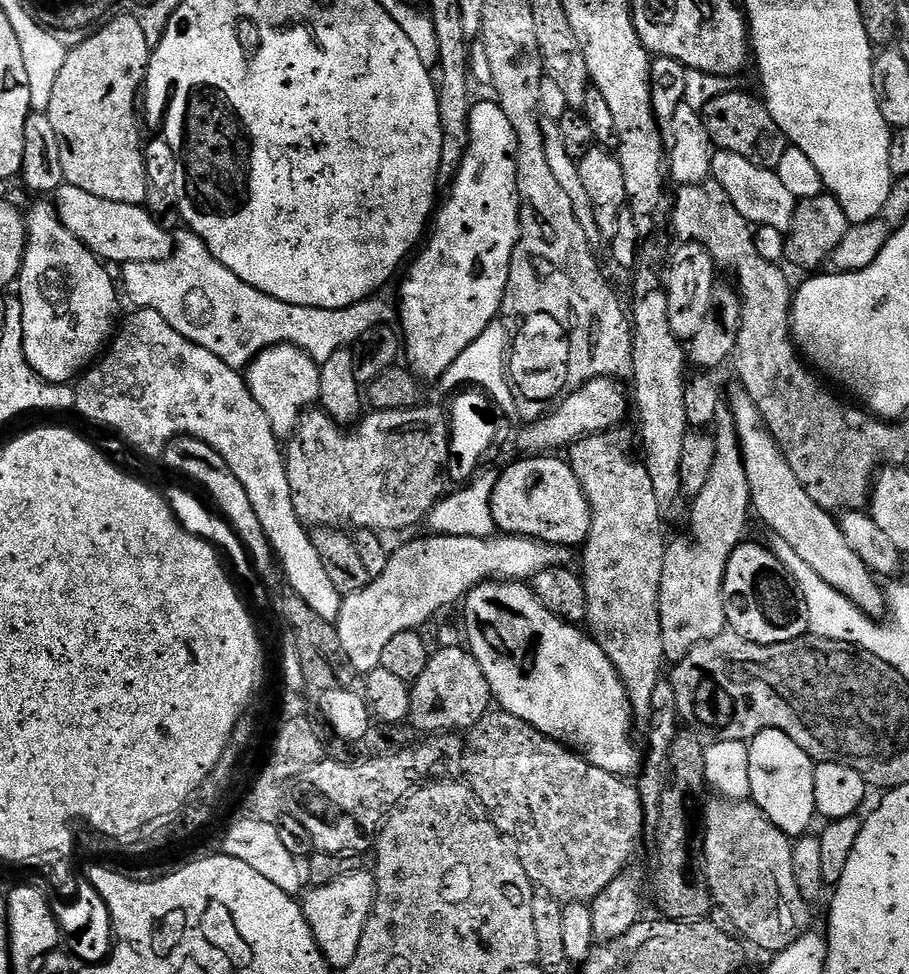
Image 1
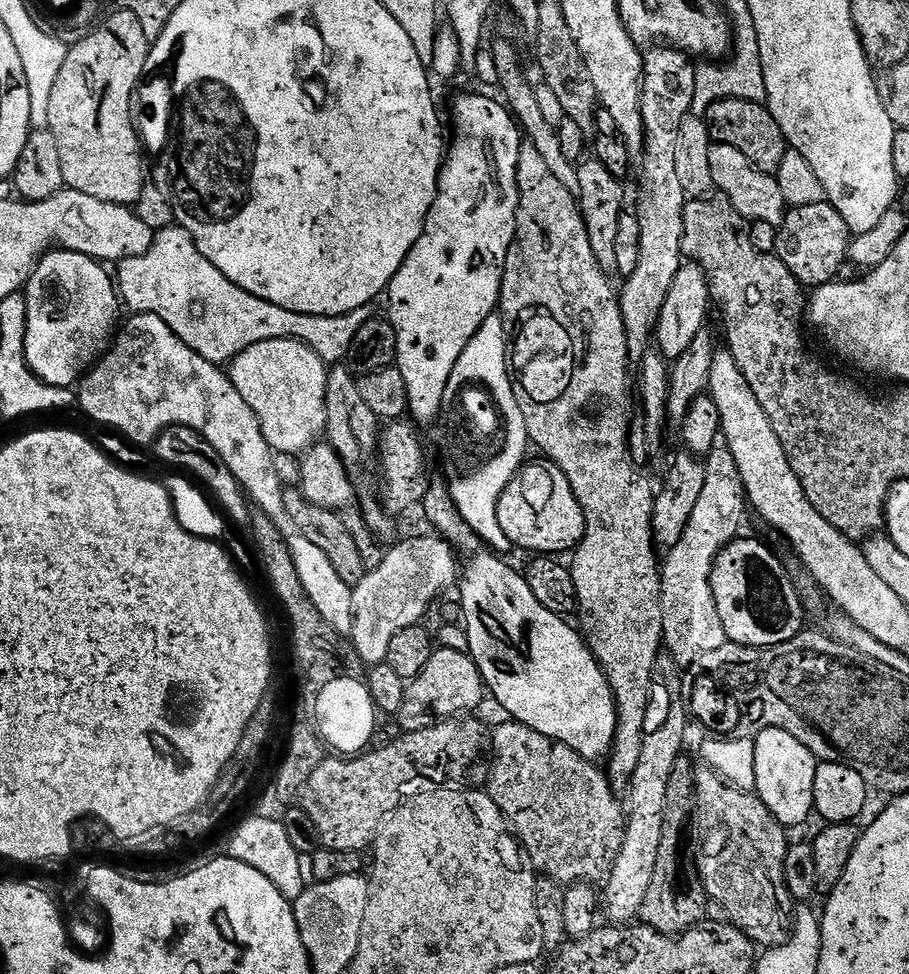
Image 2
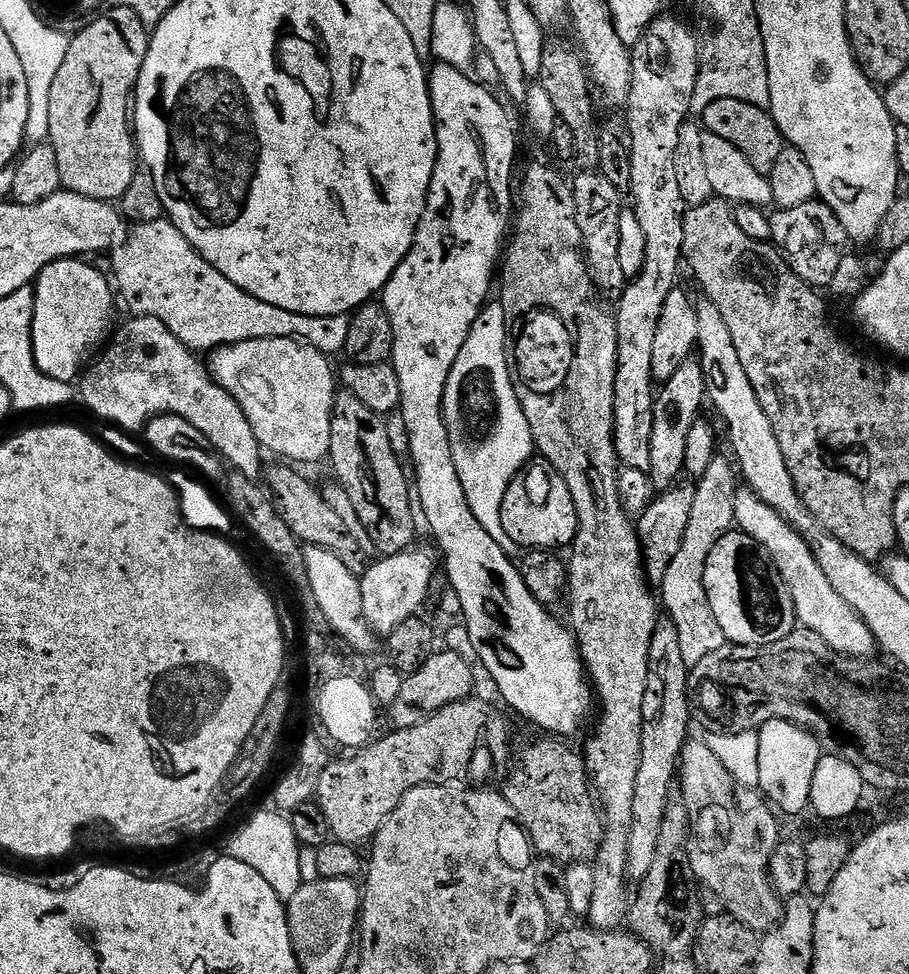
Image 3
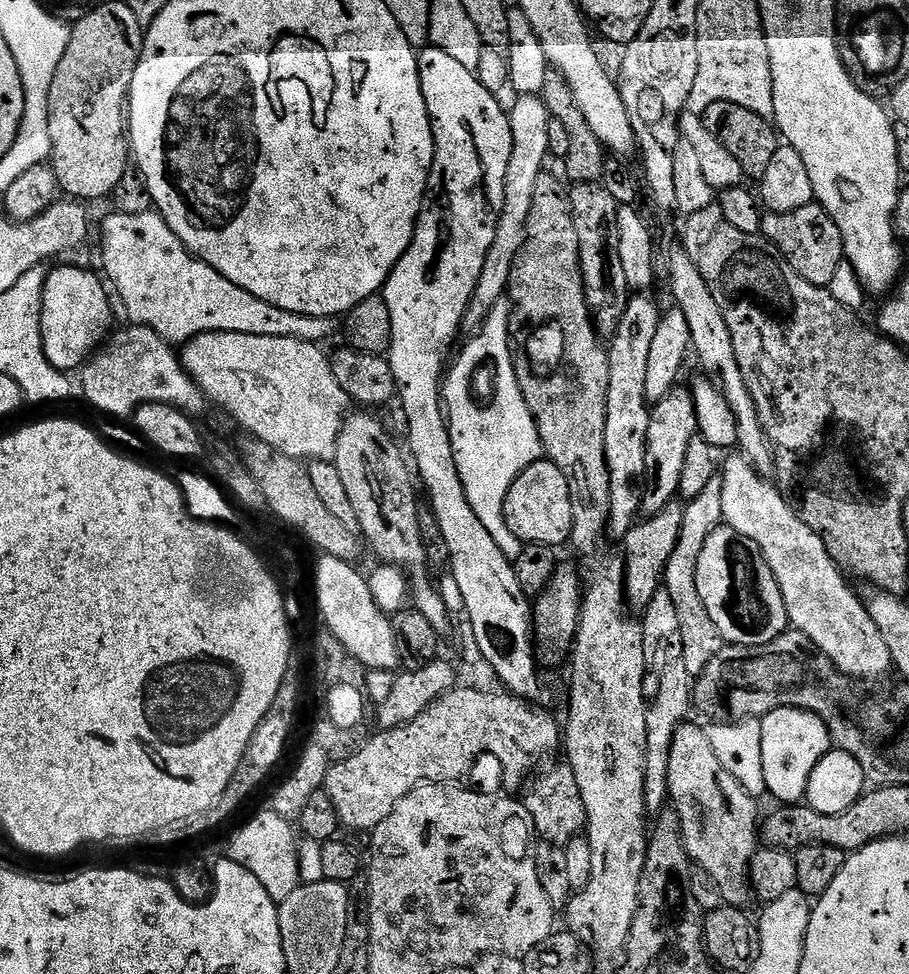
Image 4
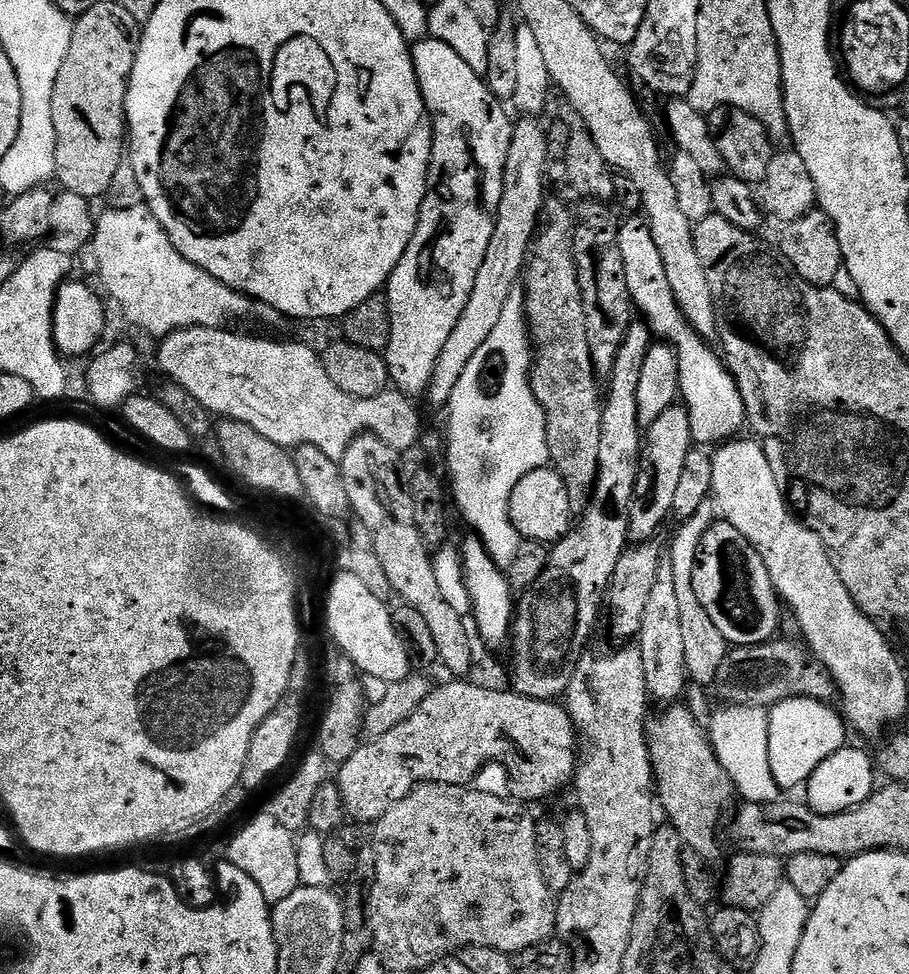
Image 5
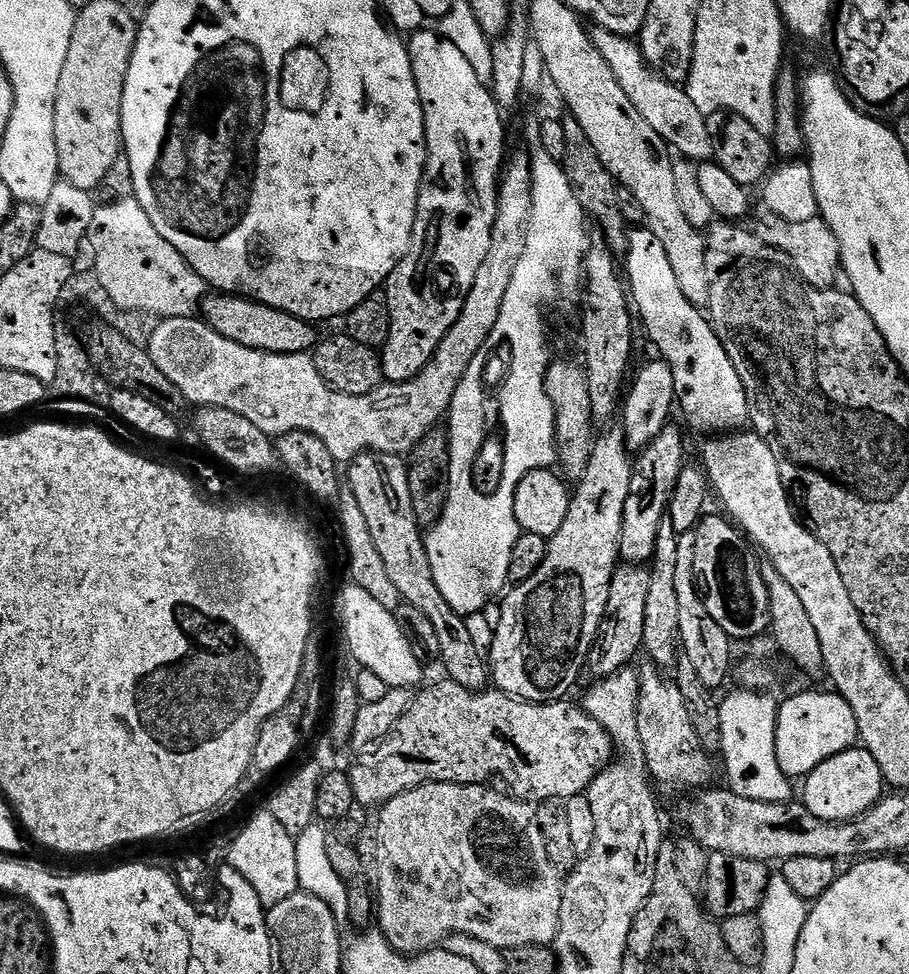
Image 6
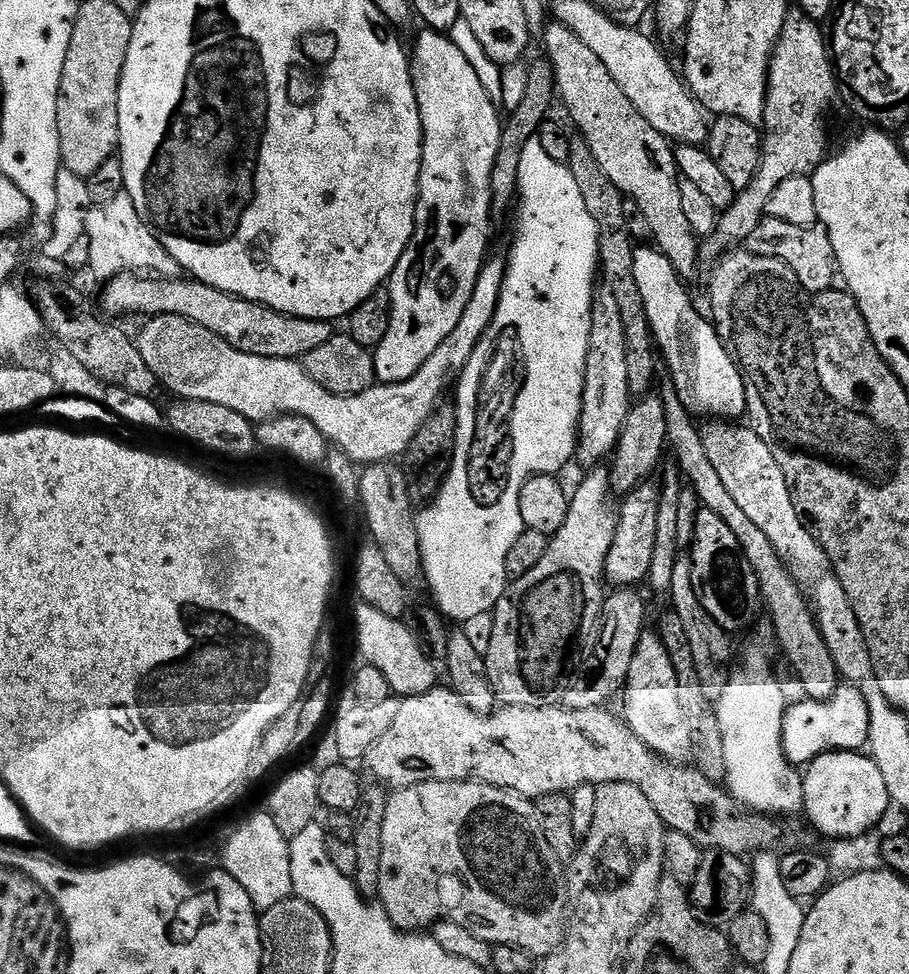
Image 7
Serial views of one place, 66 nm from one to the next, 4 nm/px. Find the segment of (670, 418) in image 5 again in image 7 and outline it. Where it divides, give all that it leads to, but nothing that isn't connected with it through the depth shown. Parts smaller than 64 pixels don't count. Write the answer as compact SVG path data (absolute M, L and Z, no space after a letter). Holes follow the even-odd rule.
M643 482L619 501L614 540L610 542L610 554L606 558L604 574L612 586L636 586L647 581L650 558L654 558L654 534L658 532L658 506L660 490L655 483Z

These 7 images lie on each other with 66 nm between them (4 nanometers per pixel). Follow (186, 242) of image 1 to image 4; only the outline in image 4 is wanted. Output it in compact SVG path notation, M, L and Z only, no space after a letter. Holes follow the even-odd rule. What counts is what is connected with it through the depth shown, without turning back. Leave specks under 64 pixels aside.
M113 211L111 215L104 220L103 275L115 299L124 303L124 312L135 327L154 330L154 334L173 346L183 346L207 332L258 334L320 344L335 328L337 331L335 319L278 310L278 306L254 298L254 294L242 290L242 286L234 286L230 278L222 278L218 270L192 255L178 234L166 226L159 212L122 214Z

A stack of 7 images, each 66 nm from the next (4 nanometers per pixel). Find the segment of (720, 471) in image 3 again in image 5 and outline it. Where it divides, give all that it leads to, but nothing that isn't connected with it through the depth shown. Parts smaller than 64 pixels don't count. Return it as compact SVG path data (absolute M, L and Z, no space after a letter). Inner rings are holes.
M711 499L702 502L697 513L679 525L676 537L672 540L672 553L670 559L674 570L674 590L678 593L678 607L682 617L682 635L686 649L686 670L691 683L701 686L712 686L716 683L716 676L720 672L722 662L730 651L730 645L726 638L722 638L722 630L714 626L710 614L698 602L698 594L694 594L694 566L698 558L698 550L706 530L717 519L718 512ZM709 684L709 685L708 685Z

